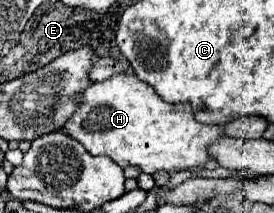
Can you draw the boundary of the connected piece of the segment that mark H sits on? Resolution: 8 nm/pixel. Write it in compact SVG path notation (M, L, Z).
M113 75L107 81L93 83L83 91L83 103L75 111L75 115L65 123L65 131L75 137L91 155L105 155L113 159L117 165L137 165L143 173L155 171L181 171L181 169L201 169L207 161L213 161L209 153L209 145L225 137L223 125L205 125L195 121L191 103L167 103L157 91L137 79L135 75Z

